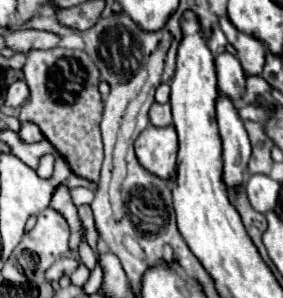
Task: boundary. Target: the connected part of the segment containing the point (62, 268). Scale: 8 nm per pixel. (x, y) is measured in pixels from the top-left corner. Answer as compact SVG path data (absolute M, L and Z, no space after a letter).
M62 257L62 259L58 259L58 261L46 271L46 281L58 281L62 275L70 275L76 267L78 267L76 259Z

